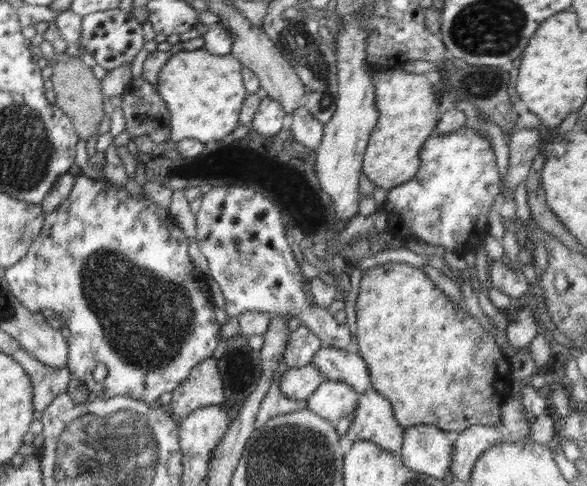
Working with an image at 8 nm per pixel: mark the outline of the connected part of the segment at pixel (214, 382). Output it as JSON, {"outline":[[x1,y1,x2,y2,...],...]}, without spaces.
{"outline":[[214,357,203,360,190,370,189,375,172,391,166,410,175,419,184,418,198,408,224,402,224,383]]}

